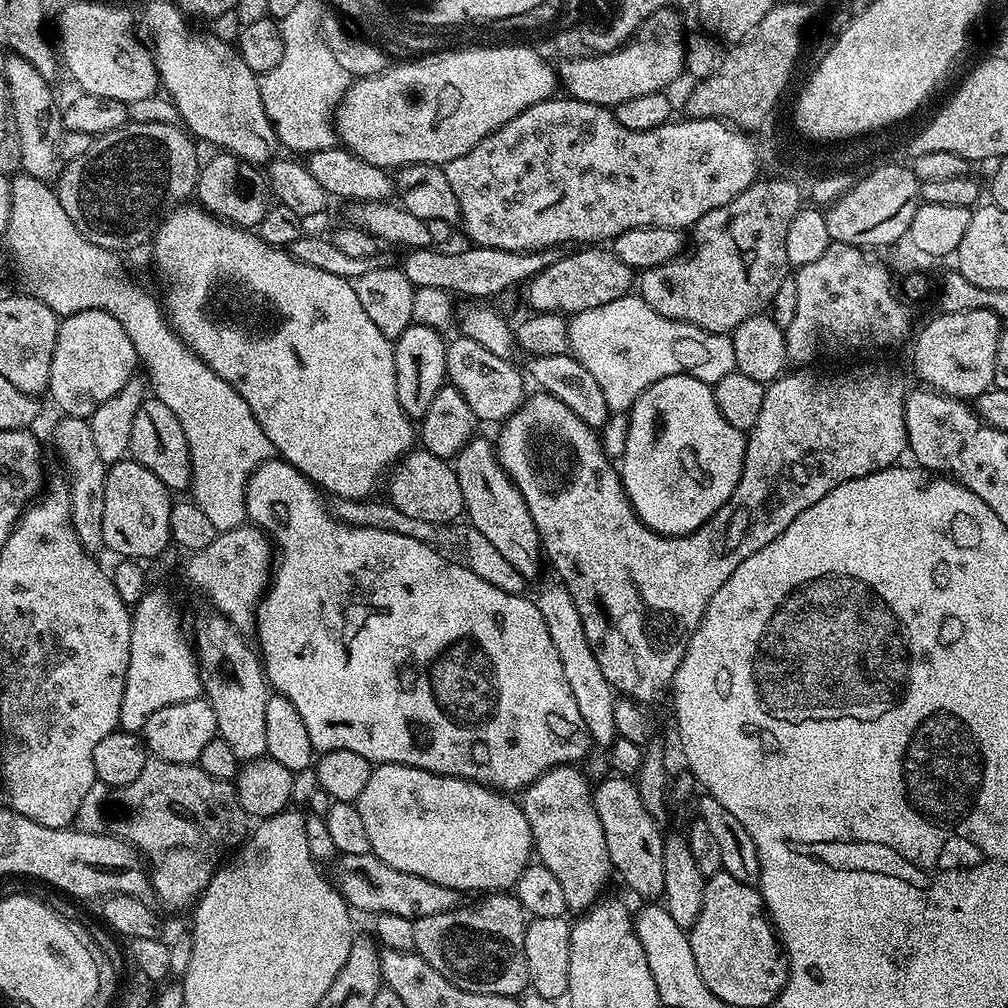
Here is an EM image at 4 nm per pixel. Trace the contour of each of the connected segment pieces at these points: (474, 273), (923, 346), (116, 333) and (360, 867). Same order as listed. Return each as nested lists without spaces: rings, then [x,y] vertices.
[[[468,246],[465,252],[444,252],[448,250],[437,250],[435,247],[414,248],[403,253],[404,264],[402,271],[406,278],[410,278],[412,287],[417,288],[440,288],[446,293],[455,294],[457,297],[471,298],[476,302],[488,302],[491,296],[498,296],[510,288],[527,285],[528,281],[534,279],[546,266],[550,266],[556,260],[559,260],[562,252],[560,248],[543,248],[533,252],[519,252],[518,250],[498,250],[497,248],[477,248]]]
[[[990,310],[941,311],[920,333],[912,348],[912,364],[920,375],[919,383],[944,396],[971,401],[993,387],[994,362],[1002,321]]]
[[[82,310],[61,319],[54,358],[50,362],[50,382],[47,395],[65,416],[92,416],[106,398],[114,398],[126,382],[138,372],[138,357],[130,334],[122,330],[122,322],[106,310]]]
[[[371,852],[340,856],[334,867],[334,886],[343,894],[349,909],[357,913],[398,914],[398,918],[415,922],[430,918],[430,914],[446,914],[462,904],[462,894],[458,890],[430,882],[430,878],[418,878],[418,874],[406,874],[406,870],[394,870],[394,866],[386,866],[386,862]]]

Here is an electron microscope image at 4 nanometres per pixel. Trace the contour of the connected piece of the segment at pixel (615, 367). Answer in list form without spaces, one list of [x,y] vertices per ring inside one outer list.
[[[629,294],[614,302],[606,302],[606,306],[594,306],[594,310],[575,313],[568,320],[568,352],[594,374],[602,393],[605,394],[609,413],[627,413],[638,398],[638,394],[664,376],[684,372],[688,376],[712,384],[726,378],[726,374],[736,371],[731,335],[707,332],[681,320],[662,318],[658,310],[650,310],[650,306],[646,306],[646,302],[639,294]]]

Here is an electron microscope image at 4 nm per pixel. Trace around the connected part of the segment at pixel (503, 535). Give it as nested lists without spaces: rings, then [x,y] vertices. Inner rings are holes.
[[[473,438],[462,451],[454,457],[454,467],[458,486],[462,486],[462,498],[467,523],[486,537],[486,542],[518,570],[525,581],[532,579],[540,572],[542,549],[540,535],[534,526],[534,518],[530,518],[530,510],[514,482],[500,465],[496,457],[496,445],[491,439]]]

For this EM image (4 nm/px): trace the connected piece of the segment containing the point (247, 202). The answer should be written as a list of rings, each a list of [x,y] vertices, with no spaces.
[[[223,150],[201,168],[200,175],[196,177],[194,196],[195,199],[200,199],[197,200],[199,207],[211,216],[249,230],[255,229],[262,222],[270,206],[270,191],[265,173],[257,165],[248,164],[242,158]]]

